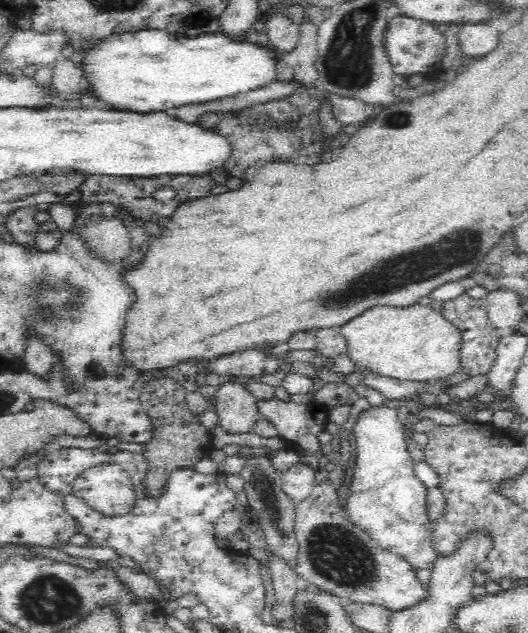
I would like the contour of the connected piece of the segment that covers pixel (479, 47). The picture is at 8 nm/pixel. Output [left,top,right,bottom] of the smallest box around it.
[456,23,500,59]

